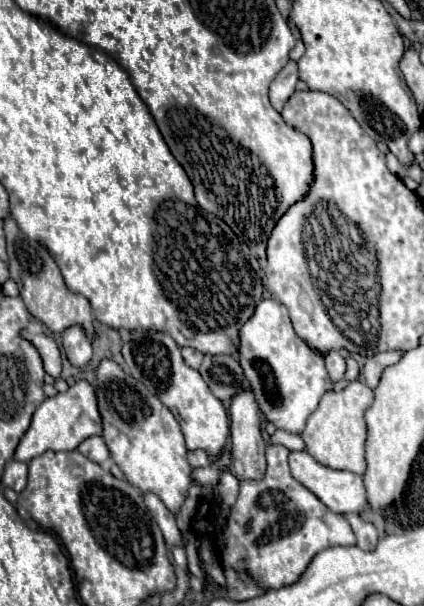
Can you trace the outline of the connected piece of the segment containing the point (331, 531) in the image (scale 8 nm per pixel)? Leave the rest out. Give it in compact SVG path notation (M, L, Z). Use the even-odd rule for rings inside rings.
M268 445L266 449L268 469L258 481L240 481L240 493L230 507L226 523L214 521L218 505L212 499L204 499L196 517L194 529L202 535L214 535L214 549L220 549L222 569L234 569L248 573L258 587L278 589L292 585L304 573L312 557L336 545L354 545L356 537L348 521L330 511L314 493L300 485L288 469L288 449L282 445Z

